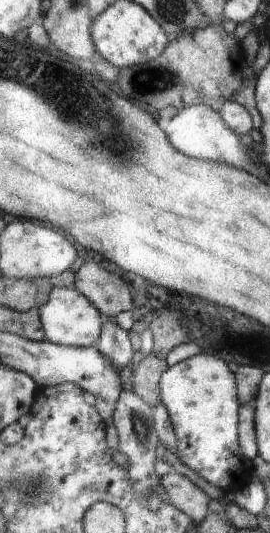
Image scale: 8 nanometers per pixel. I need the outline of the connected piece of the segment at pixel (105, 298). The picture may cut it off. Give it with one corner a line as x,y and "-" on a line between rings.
92,261
84,263
76,272
75,288
85,294
103,316
114,317
132,309
132,296
124,280

